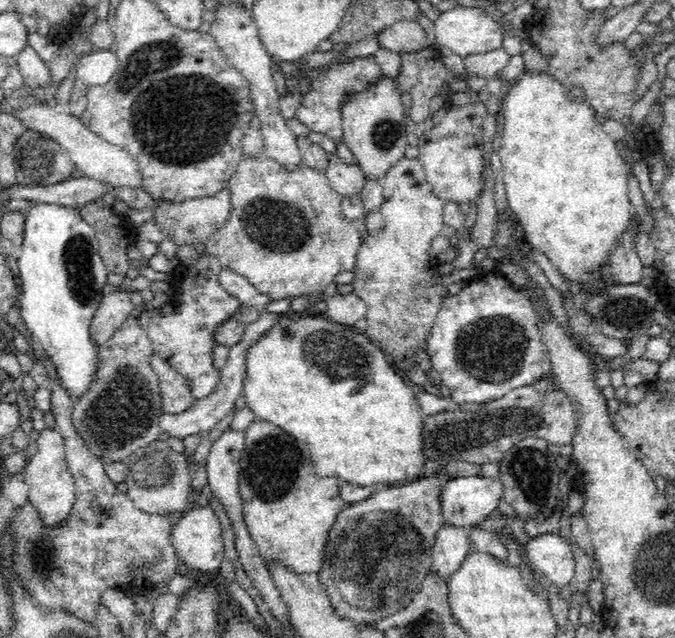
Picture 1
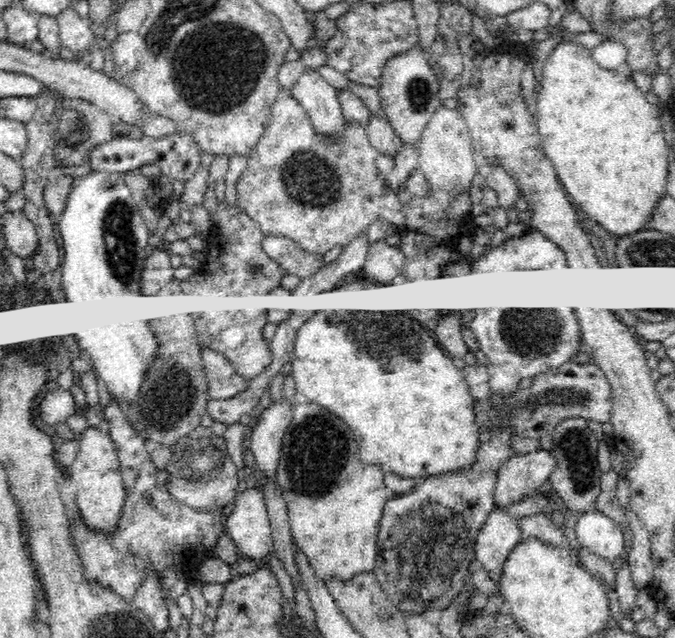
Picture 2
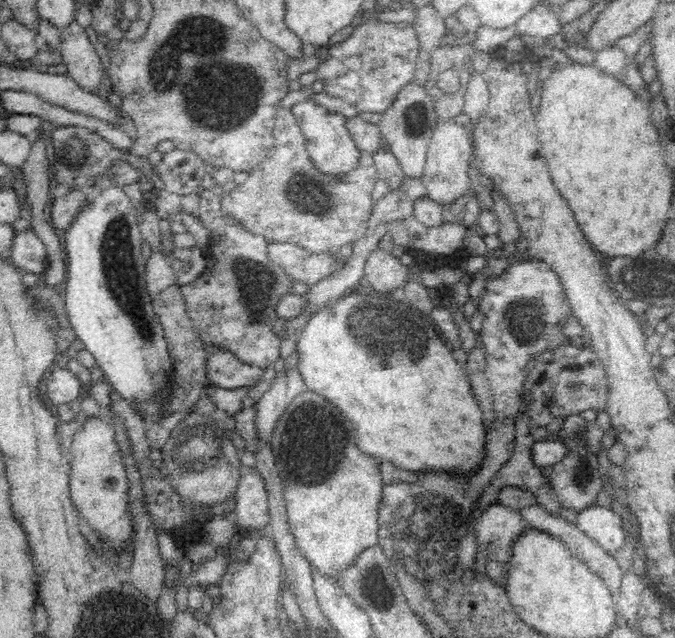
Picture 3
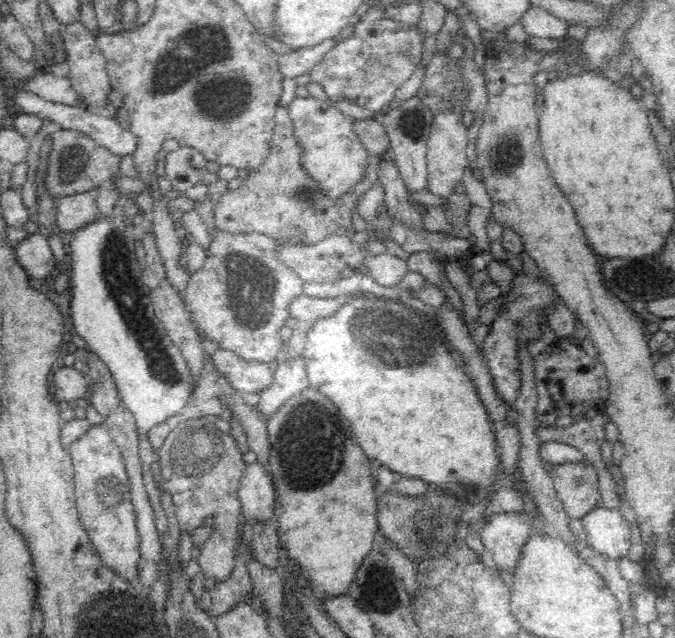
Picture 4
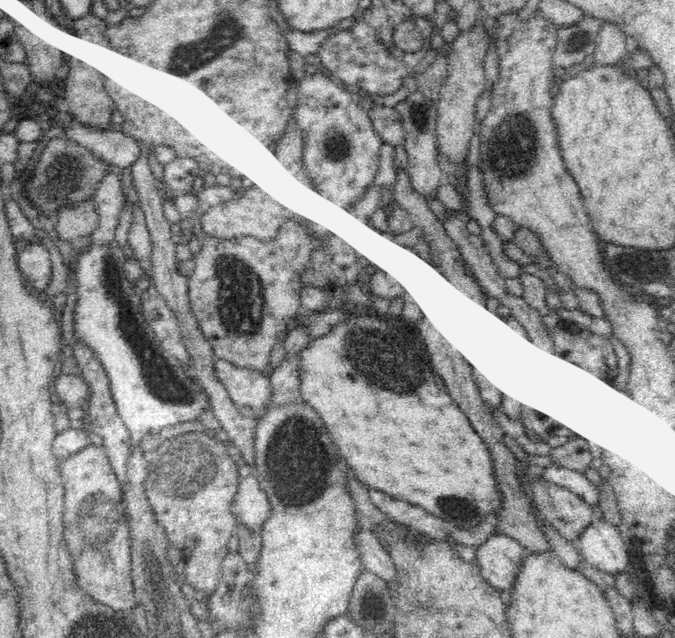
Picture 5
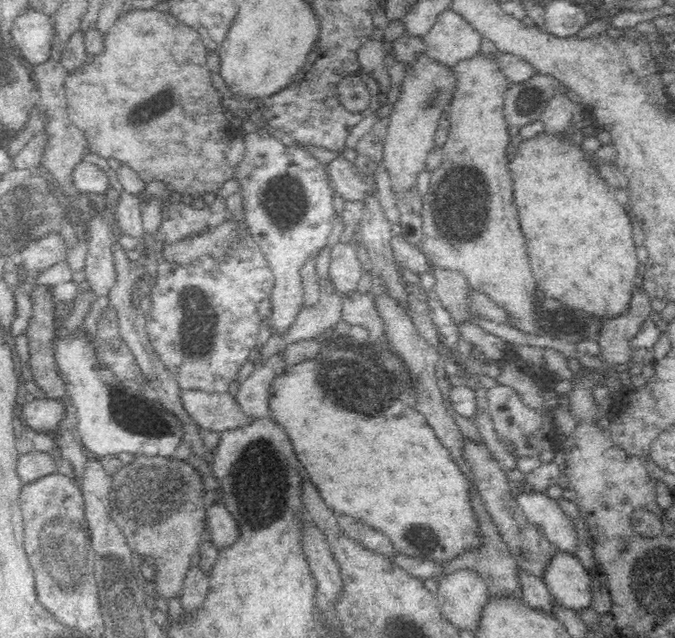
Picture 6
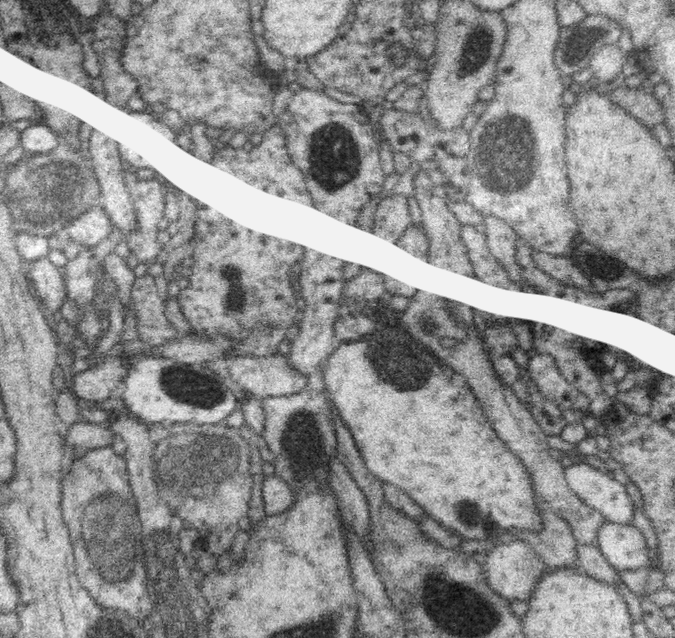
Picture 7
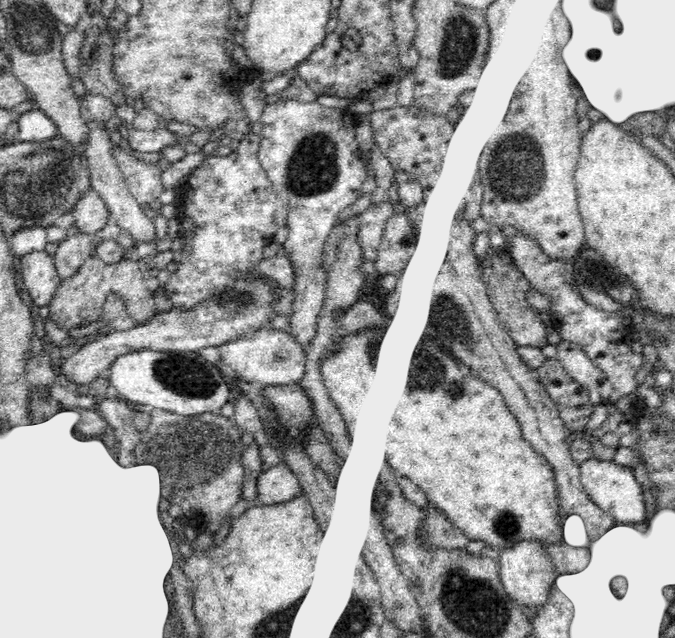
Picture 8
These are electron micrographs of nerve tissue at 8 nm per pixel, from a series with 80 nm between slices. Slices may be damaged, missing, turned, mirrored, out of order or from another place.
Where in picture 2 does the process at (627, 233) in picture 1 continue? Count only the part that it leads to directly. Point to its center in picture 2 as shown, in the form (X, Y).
(667, 219)

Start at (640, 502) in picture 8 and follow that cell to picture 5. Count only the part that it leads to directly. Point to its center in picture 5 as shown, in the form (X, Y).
(577, 482)

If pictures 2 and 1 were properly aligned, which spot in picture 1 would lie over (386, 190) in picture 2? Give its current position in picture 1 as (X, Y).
(349, 239)

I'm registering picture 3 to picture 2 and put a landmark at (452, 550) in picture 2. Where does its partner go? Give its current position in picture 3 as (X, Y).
(450, 527)

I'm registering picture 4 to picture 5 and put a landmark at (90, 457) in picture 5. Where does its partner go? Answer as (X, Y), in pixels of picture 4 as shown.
(99, 443)

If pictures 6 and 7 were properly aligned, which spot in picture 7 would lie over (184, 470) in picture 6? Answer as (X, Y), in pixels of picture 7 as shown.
(229, 437)

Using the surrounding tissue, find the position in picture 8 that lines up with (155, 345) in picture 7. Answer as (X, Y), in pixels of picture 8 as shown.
(140, 330)

